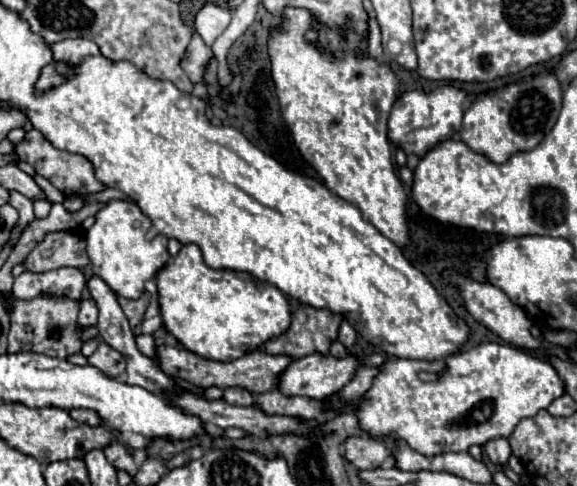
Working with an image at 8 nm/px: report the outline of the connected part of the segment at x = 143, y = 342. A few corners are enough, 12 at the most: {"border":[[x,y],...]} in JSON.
{"border":[[137,334],[141,354],[155,358],[153,336]]}

